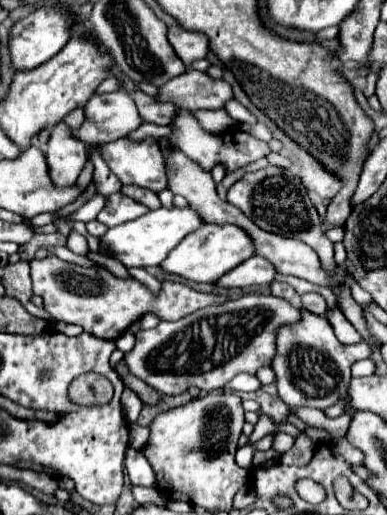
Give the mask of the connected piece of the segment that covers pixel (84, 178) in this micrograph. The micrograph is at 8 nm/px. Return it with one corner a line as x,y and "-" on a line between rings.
88,159
77,180
77,184
81,187
81,190
82,190
81,193
83,193
85,191
85,188
87,188
87,184
89,184
89,182
92,181
93,170
94,170
94,166
93,166
91,160

